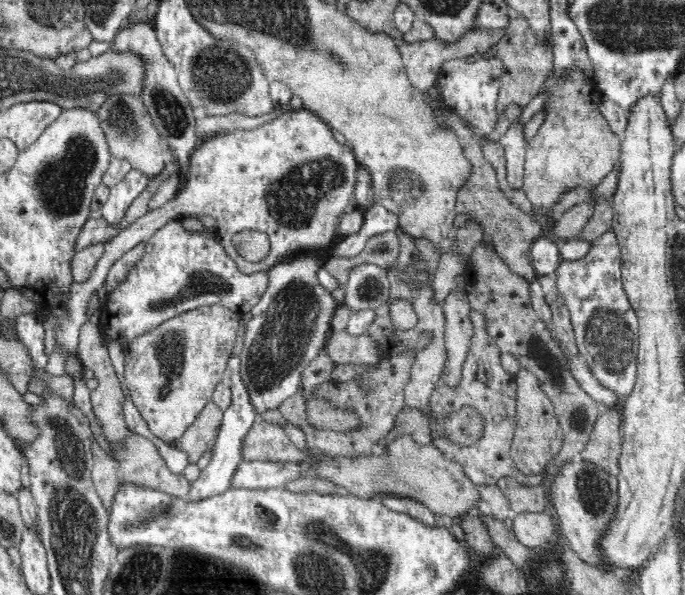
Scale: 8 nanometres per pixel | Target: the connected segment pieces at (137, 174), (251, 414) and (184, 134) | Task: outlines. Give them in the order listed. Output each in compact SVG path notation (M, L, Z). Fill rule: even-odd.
M132 168L119 183L109 189L108 198L101 208L108 224L111 226L122 224L126 210L142 194L146 184L148 184L148 177L143 172Z
M231 356L229 362L226 363L226 371L221 382L231 391L232 404L223 411L222 422L220 424L220 430L218 430L214 454L212 455L210 463L201 470L198 480L190 484L189 500L197 501L216 497L220 496L224 491L230 490L232 488L232 486L230 486L230 480L232 480L234 472L238 470L241 461L244 462L242 455L242 438L248 434L250 426L254 424L258 418L249 399L250 393L248 393L248 389L246 389L244 383L242 383L240 364L240 358L234 356Z
M126 21L114 36L114 40L111 41L110 49L122 52L132 51L142 57L142 61L144 61L144 86L142 86L140 98L146 105L159 134L165 137L171 146L175 146L179 171L183 177L187 173L191 153L200 144L198 137L196 137L196 120L198 117L188 102L188 97L180 88L177 72L163 53L163 48L157 39L153 25L146 21L132 24L128 24Z

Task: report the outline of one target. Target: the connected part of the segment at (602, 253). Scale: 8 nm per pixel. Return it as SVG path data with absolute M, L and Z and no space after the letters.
M610 228L610 232L592 240L592 248L584 254L584 258L578 258L578 260L564 259L560 262L558 268L554 270L553 276L556 278L559 294L565 300L566 307L571 314L572 329L574 329L574 339L576 340L576 347L578 347L579 358L587 363L593 376L604 388L608 388L611 392L624 398L632 394L637 380L639 331L637 314L631 309L630 301L622 286L621 264L619 244L612 228Z

